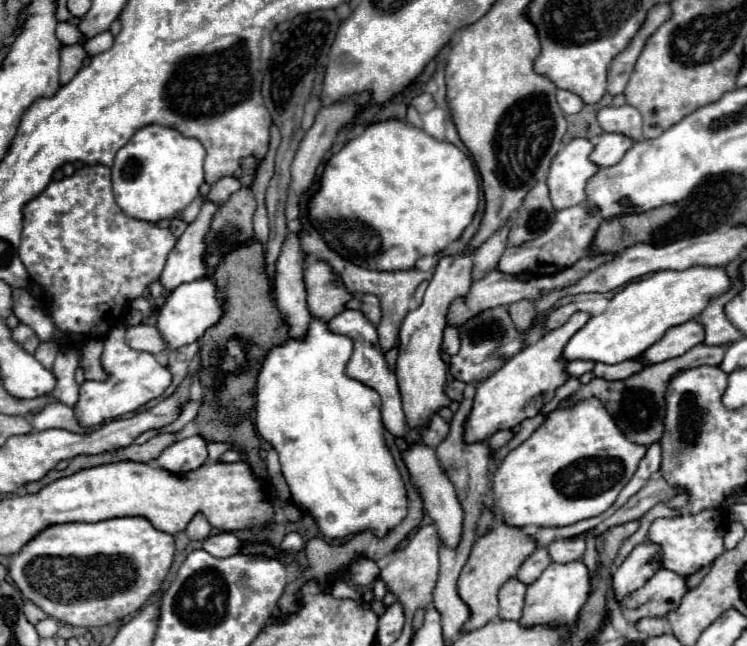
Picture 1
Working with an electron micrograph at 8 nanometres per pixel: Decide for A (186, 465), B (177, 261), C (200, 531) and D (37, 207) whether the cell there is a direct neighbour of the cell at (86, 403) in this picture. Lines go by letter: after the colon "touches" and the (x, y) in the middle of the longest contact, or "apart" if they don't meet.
A: apart
B: apart
C: apart
D: touches (107, 330)

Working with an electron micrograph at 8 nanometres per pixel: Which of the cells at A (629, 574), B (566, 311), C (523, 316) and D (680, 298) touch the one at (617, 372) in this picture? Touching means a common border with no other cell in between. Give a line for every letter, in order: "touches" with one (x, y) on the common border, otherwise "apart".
A: apart
B: apart
C: apart
D: touches (615, 363)

